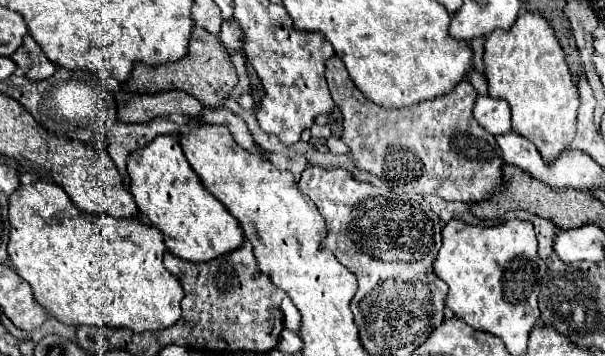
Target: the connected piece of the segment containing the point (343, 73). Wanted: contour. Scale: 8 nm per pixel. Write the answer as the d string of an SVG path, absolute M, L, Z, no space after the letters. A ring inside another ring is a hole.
M332 56L326 62L326 80L330 94L344 116L342 140L350 148L350 156L384 156L384 180L400 184L404 176L424 176L426 184L416 184L422 194L436 194L444 200L458 200L472 204L492 196L496 180L500 180L500 166L504 160L496 140L472 116L476 90L468 80L438 100L426 100L408 108L384 110L368 100L348 76L344 62ZM424 166L424 174L422 174Z

